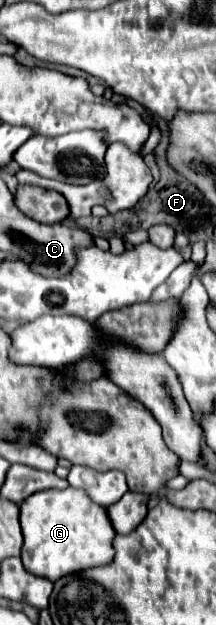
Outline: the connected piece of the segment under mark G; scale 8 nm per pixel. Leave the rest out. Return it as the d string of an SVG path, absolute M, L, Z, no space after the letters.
M44 489L30 495L20 505L20 525L24 535L22 563L32 575L56 581L72 571L112 561L112 539L116 533L110 525L108 513L80 489Z

